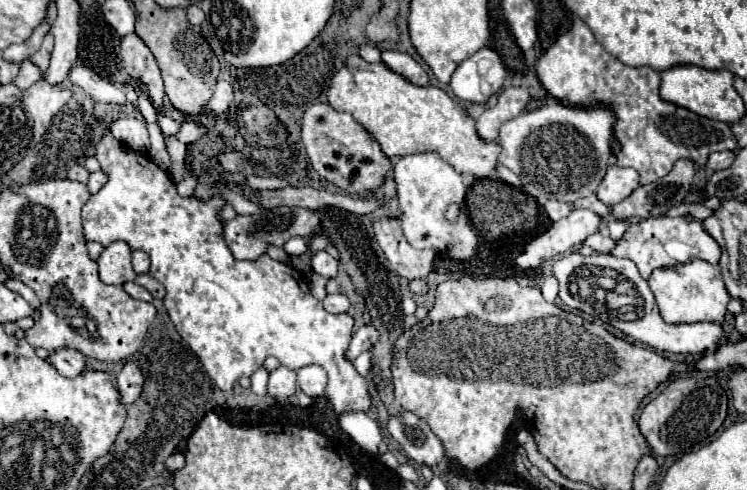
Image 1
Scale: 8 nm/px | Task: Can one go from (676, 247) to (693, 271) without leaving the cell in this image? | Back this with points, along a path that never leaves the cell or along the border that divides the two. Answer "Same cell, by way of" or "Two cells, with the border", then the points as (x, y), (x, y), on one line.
Two cells, with the border (648, 280), (655, 269), (676, 267), (677, 265), (689, 263), (693, 259), (702, 259), (707, 261), (707, 263), (711, 263), (711, 265), (718, 266)

